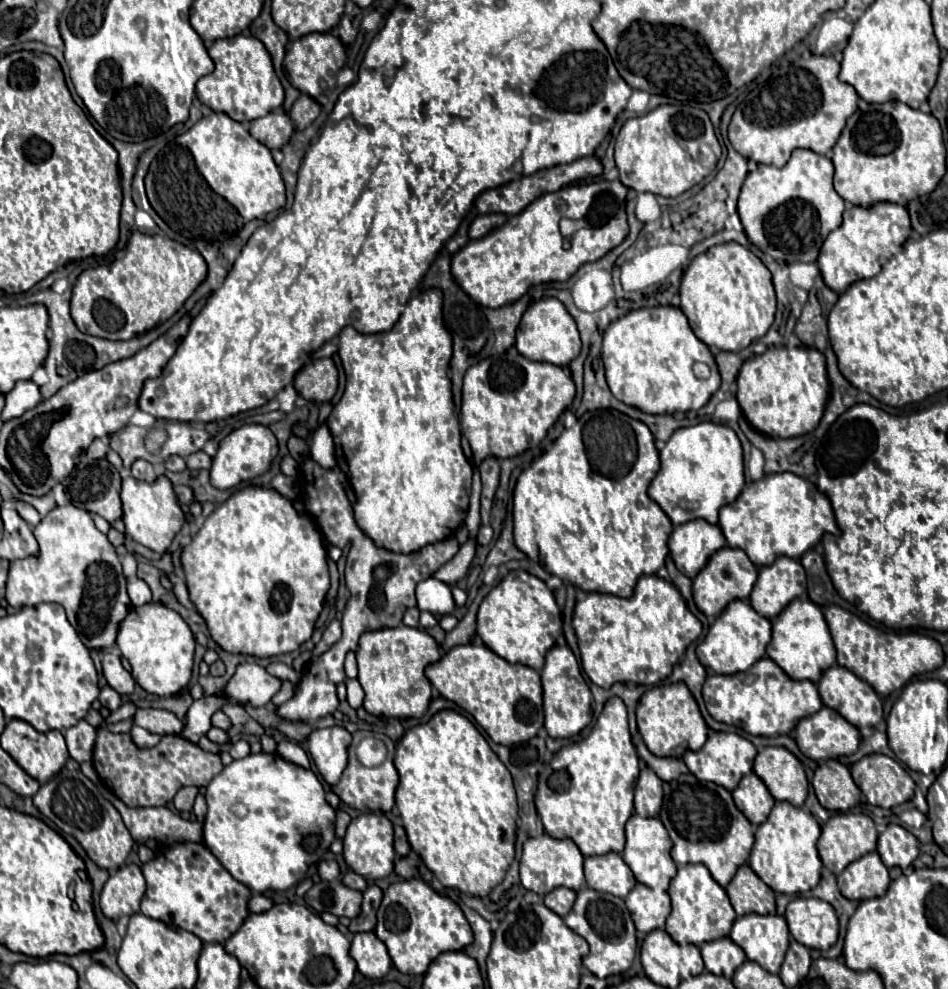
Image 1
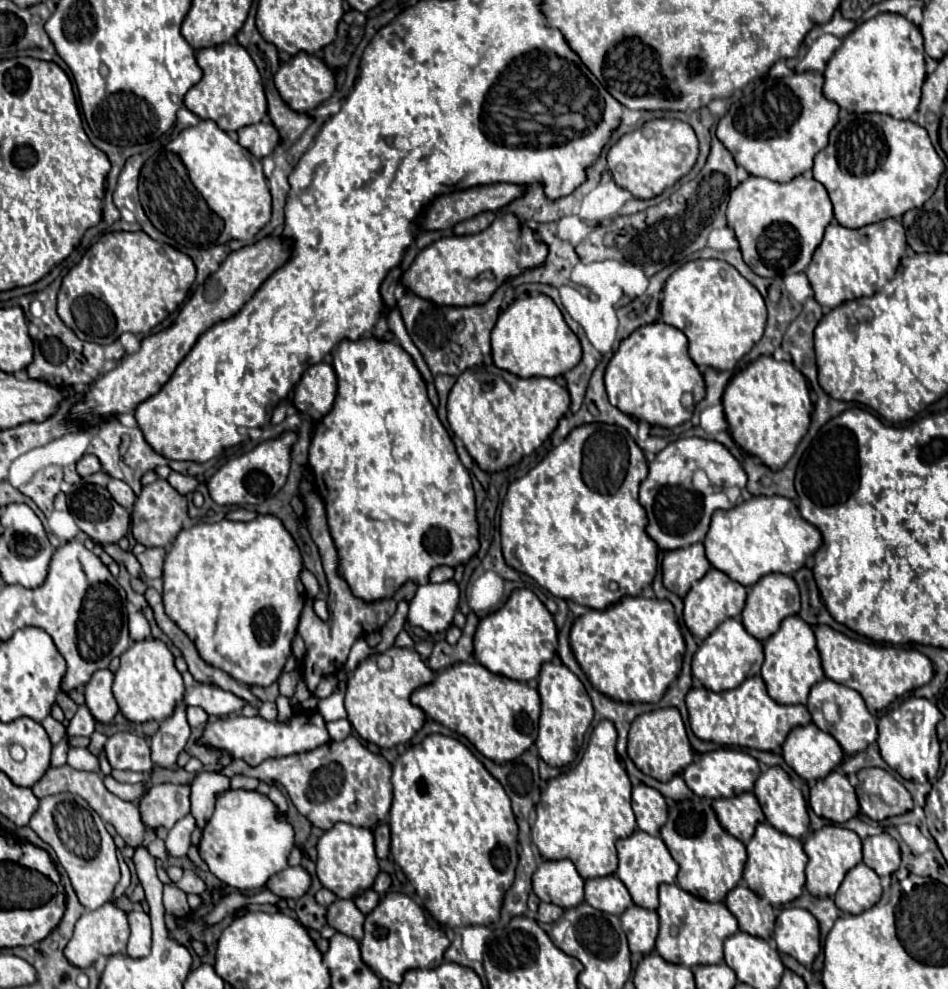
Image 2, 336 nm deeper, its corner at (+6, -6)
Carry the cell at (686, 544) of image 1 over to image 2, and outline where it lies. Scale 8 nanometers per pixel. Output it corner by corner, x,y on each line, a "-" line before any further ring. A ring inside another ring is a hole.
692,544
682,550
672,550
666,552
662,558
662,576
664,576
664,586
678,594
680,598
686,596
690,590
692,582
700,580
706,570
710,568
710,562
704,554
704,546

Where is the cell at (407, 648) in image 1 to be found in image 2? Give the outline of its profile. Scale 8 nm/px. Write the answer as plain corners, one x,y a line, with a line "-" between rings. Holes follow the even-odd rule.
394,646
392,652
394,664
386,672
376,666
376,656
362,660
362,664
358,664
358,668
352,672
346,690
346,712
350,724
362,740
380,748
394,748
396,744
404,744
412,740
412,736
422,728
426,714
410,702
410,694
434,680
434,672
424,664
416,650

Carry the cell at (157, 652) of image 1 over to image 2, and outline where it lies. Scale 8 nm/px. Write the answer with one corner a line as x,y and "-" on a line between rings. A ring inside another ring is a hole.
146,638
142,642
132,642
130,648
120,656
120,670
114,674
112,692
118,702
120,714
130,720
144,724
148,720
162,722
170,718
176,710
176,704
184,700
182,676
174,666
174,656
164,642

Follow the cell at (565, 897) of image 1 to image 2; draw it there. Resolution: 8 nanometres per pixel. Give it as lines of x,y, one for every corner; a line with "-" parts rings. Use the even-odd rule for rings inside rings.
542,902
542,904
538,906
538,922
548,924
548,922
558,920
562,914
564,914
564,910
562,910
560,906
556,906
556,904
546,904
546,902

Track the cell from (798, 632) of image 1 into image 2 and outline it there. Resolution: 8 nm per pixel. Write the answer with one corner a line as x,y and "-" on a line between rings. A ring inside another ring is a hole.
790,616
782,622
778,632
764,642
764,656
766,658
760,676
768,688
770,698
778,704
806,704
810,688
824,678
814,632
800,616

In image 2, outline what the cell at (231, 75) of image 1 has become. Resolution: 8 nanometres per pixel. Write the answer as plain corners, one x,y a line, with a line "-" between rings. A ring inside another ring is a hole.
236,40
200,50
196,54
196,62
202,68
204,76
184,96
184,104
190,112
200,116
202,120
214,120
224,132
256,124
266,116
266,96
262,78
250,54
242,46
238,46

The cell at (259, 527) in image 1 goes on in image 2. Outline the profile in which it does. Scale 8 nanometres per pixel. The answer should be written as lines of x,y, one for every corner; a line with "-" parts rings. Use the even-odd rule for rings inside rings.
258,516
252,522
222,520
216,524
196,524
180,530
164,562
162,602
166,614
196,644
200,658
230,674
246,686
270,686
282,674
292,654
298,618
304,606
304,586
300,582
302,558
290,532
276,516

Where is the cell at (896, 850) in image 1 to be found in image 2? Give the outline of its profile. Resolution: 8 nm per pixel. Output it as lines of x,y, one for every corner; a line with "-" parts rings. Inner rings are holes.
890,834
868,836
864,840
864,864
878,876
888,876
900,866
900,848

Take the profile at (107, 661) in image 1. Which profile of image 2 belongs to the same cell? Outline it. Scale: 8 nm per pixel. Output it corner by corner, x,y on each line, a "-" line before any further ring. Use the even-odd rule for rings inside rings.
98,670
92,674
92,680
86,684
84,696
86,706
96,722
108,724
118,714
118,704
112,694
114,674
110,670

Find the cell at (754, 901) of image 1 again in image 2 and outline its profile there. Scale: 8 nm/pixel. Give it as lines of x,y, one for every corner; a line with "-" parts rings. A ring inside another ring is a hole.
744,884
730,890
730,894
726,896
726,906
736,916
742,932
764,940
772,936
776,921
772,906
758,898

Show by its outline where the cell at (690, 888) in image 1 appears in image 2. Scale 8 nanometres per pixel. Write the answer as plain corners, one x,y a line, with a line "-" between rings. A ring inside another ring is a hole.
678,884
660,886
660,934
656,940
658,954
672,964
698,966
698,964
720,964
724,960
722,944
728,936
736,934
738,922
724,904
712,904
684,892

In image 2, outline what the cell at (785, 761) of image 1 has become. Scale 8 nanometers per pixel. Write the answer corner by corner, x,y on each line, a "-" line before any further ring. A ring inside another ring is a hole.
780,766
764,768
756,780
754,794
764,810
766,820
780,832
802,838
810,828
806,800
798,788
792,786
788,774

